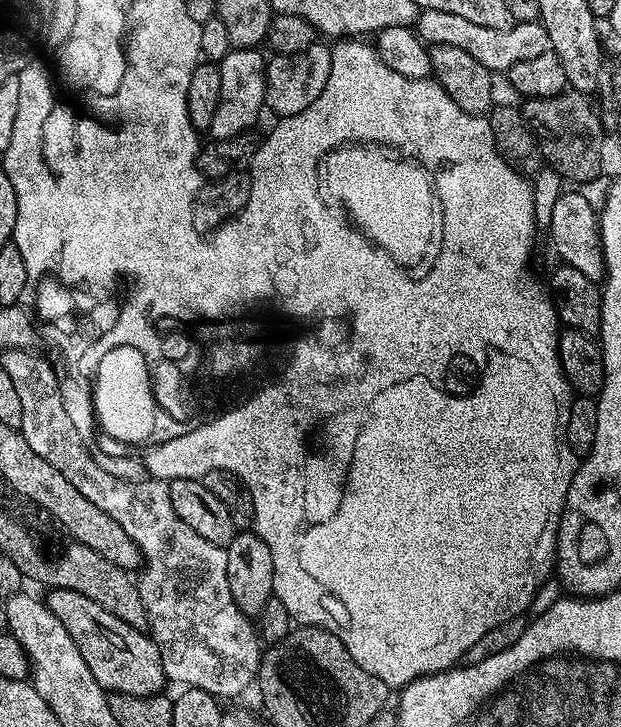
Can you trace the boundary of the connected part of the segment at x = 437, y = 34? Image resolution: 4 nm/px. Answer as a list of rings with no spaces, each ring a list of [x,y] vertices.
[[[423,9],[417,15],[414,31],[425,44],[445,44],[458,46],[458,50],[466,50],[482,66],[486,66],[493,74],[507,73],[510,66],[517,62],[526,62],[530,58],[538,58],[538,54],[549,51],[548,35],[539,20],[530,22],[513,22],[510,30],[493,30],[490,26],[478,26],[469,22],[459,14],[446,14],[446,10]]]

